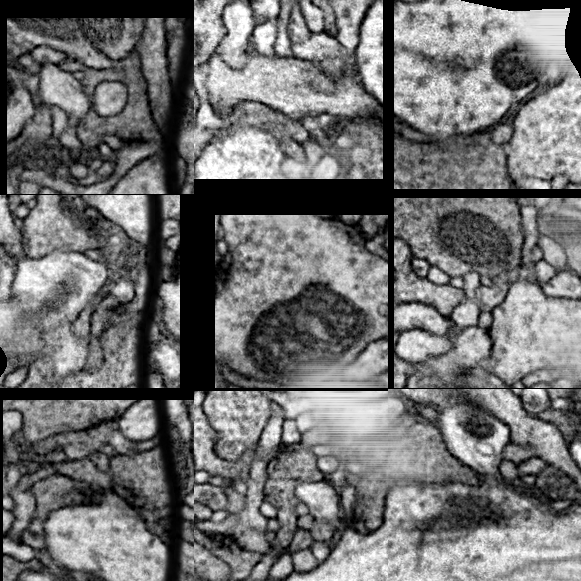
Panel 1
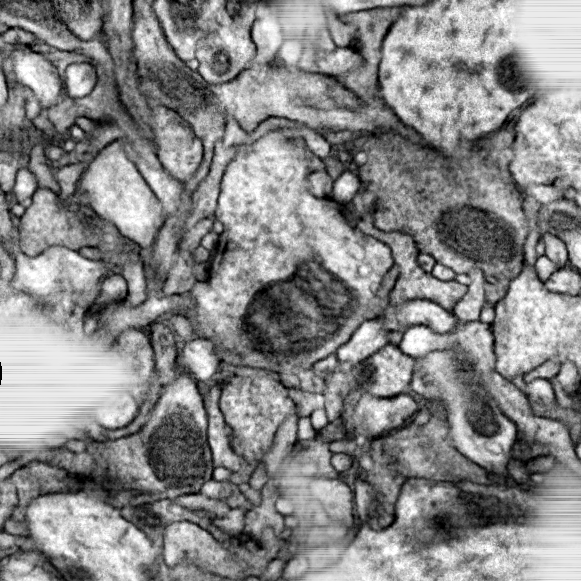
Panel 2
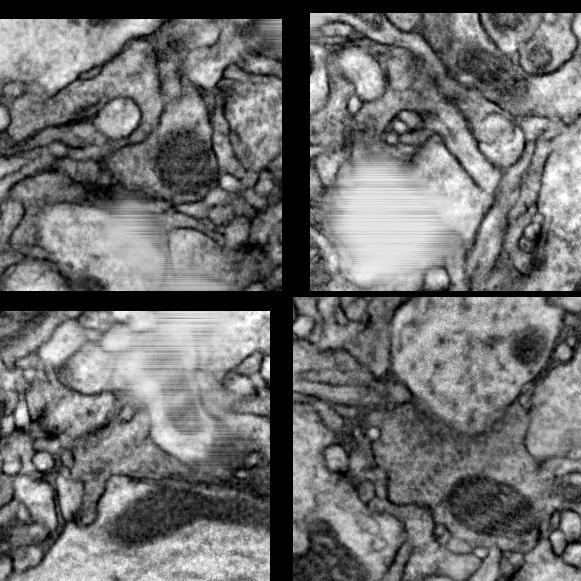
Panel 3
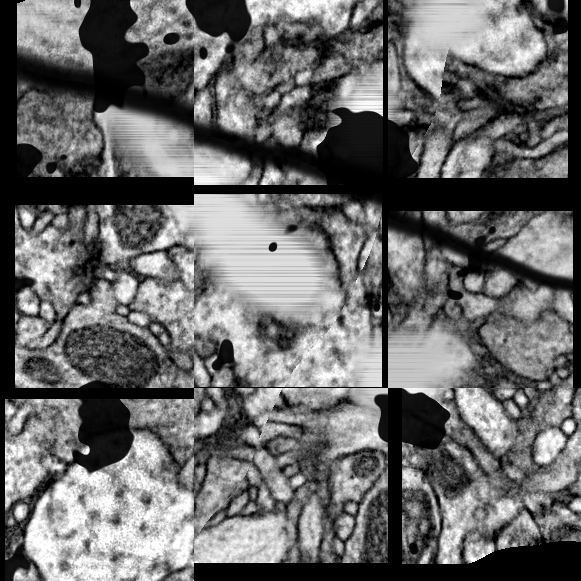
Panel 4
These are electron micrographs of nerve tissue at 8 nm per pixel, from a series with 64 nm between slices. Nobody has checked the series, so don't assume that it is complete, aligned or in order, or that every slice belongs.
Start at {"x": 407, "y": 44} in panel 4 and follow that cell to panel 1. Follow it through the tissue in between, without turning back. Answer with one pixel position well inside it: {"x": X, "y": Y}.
{"x": 103, "y": 544}

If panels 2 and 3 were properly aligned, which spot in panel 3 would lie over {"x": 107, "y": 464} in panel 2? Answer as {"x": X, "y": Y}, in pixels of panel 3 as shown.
{"x": 112, "y": 172}

